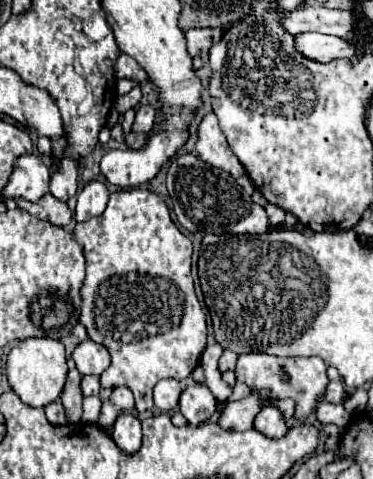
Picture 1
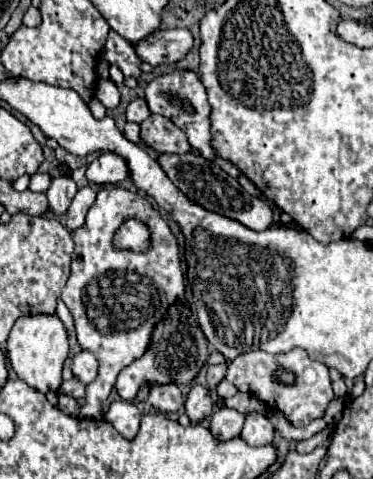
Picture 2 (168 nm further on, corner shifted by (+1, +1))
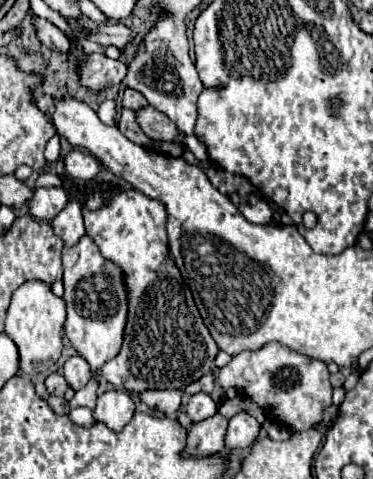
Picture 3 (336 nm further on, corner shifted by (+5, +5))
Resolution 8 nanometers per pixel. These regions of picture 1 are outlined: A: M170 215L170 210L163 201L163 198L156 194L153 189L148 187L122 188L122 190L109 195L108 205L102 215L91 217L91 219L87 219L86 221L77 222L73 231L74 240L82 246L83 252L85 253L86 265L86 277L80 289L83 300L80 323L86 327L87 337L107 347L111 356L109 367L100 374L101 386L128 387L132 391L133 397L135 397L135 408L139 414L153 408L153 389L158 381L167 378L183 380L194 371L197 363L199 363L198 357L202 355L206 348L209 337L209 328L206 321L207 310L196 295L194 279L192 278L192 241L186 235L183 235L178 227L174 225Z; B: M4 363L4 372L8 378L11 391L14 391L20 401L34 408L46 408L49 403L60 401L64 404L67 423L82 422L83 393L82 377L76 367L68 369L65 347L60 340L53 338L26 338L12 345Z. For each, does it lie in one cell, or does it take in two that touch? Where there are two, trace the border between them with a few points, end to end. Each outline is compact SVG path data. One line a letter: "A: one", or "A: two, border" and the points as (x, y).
A: one
B: two, border (69, 370), (66, 373), (65, 383), (59, 394), (59, 399)

